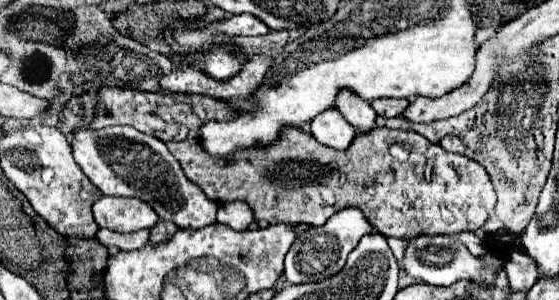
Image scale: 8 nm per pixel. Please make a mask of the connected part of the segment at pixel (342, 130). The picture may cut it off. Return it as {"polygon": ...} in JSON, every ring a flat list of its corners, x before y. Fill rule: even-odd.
{"polygon":[[338,108,318,114,318,118,310,122,310,132,318,142,336,150,346,150,354,138,354,126,342,118]]}

